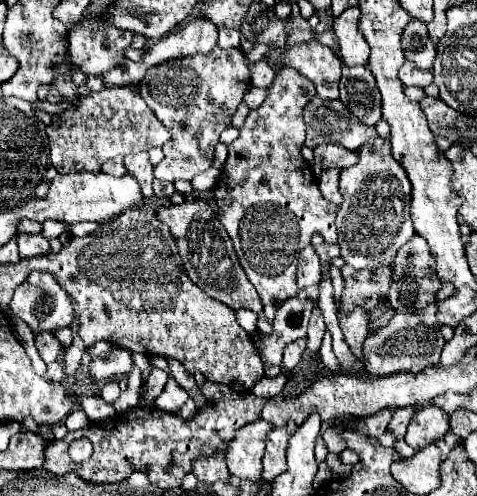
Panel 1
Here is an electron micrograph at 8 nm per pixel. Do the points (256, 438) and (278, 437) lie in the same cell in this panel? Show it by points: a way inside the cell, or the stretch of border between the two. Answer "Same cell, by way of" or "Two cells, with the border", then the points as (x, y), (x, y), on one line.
Two cells, with the border (263, 480), (262, 469), (266, 439), (268, 433), (272, 430), (273, 427)

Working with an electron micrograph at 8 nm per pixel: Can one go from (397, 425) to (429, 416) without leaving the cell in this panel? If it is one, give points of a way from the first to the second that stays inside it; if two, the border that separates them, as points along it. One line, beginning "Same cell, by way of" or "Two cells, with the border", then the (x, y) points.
Two cells, with the border (404, 438), (409, 422), (414, 418), (416, 411), (418, 411), (420, 407)

